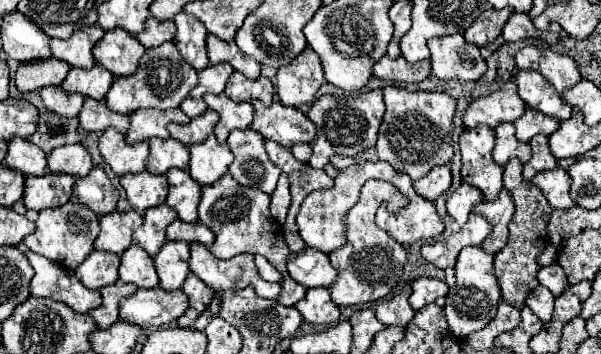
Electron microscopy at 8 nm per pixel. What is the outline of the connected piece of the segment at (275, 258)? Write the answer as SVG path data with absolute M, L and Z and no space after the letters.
M225 173L215 185L207 185L201 189L199 221L215 233L215 243L209 249L217 259L231 259L233 255L239 255L239 253L253 253L253 255L259 253L265 259L269 259L269 263L283 275L283 295L279 297L279 301L289 307L303 299L307 289L287 275L289 249L283 239L281 225L271 221L269 217L267 193L253 187L243 187L235 183L235 179L231 179L229 173Z

